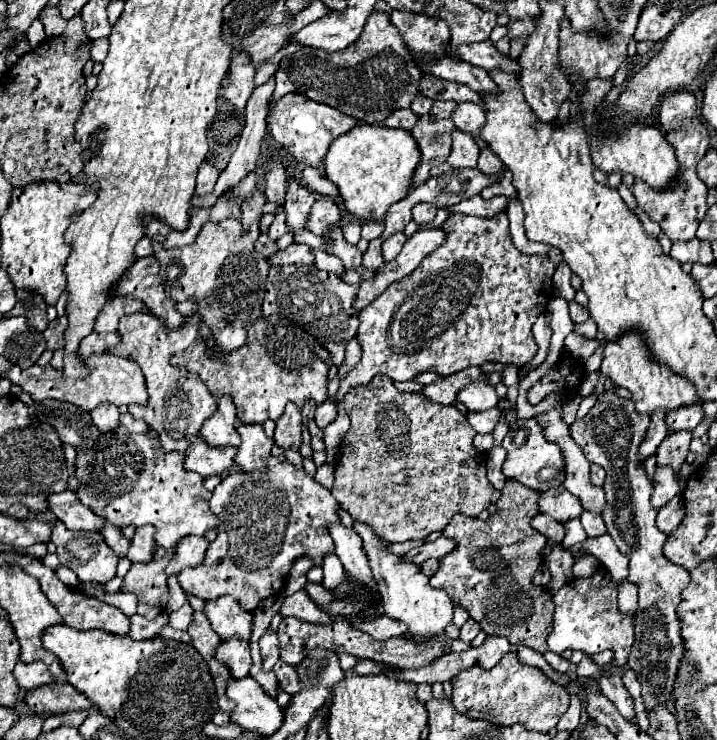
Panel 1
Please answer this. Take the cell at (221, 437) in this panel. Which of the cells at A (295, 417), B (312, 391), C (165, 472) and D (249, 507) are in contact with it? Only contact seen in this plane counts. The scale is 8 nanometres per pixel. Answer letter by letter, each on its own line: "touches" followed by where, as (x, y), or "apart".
A: apart
B: touches (232, 403)
C: apart
D: apart

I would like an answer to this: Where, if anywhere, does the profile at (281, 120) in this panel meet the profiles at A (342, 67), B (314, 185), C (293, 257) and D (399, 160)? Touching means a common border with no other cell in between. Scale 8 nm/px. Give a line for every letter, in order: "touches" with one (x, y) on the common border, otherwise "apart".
A: touches (317, 102)
B: touches (310, 165)
C: apart
D: touches (335, 139)

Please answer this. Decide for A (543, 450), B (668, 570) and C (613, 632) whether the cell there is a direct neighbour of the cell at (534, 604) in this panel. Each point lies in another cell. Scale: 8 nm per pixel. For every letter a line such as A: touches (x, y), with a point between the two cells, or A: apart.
A: touches (524, 485)
B: apart
C: touches (552, 623)

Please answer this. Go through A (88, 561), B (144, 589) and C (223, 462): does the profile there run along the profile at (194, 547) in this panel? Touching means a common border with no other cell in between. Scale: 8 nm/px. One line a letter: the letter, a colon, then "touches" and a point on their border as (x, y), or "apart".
A: apart
B: touches (169, 562)
C: apart

